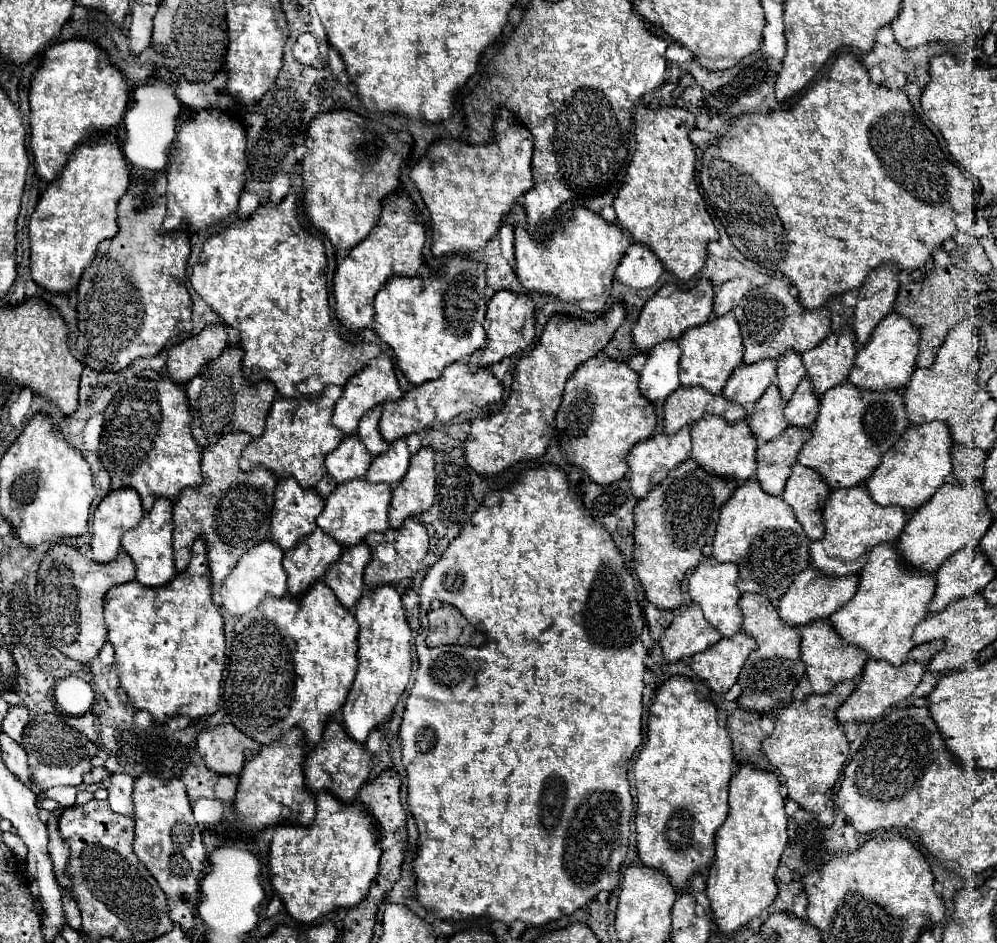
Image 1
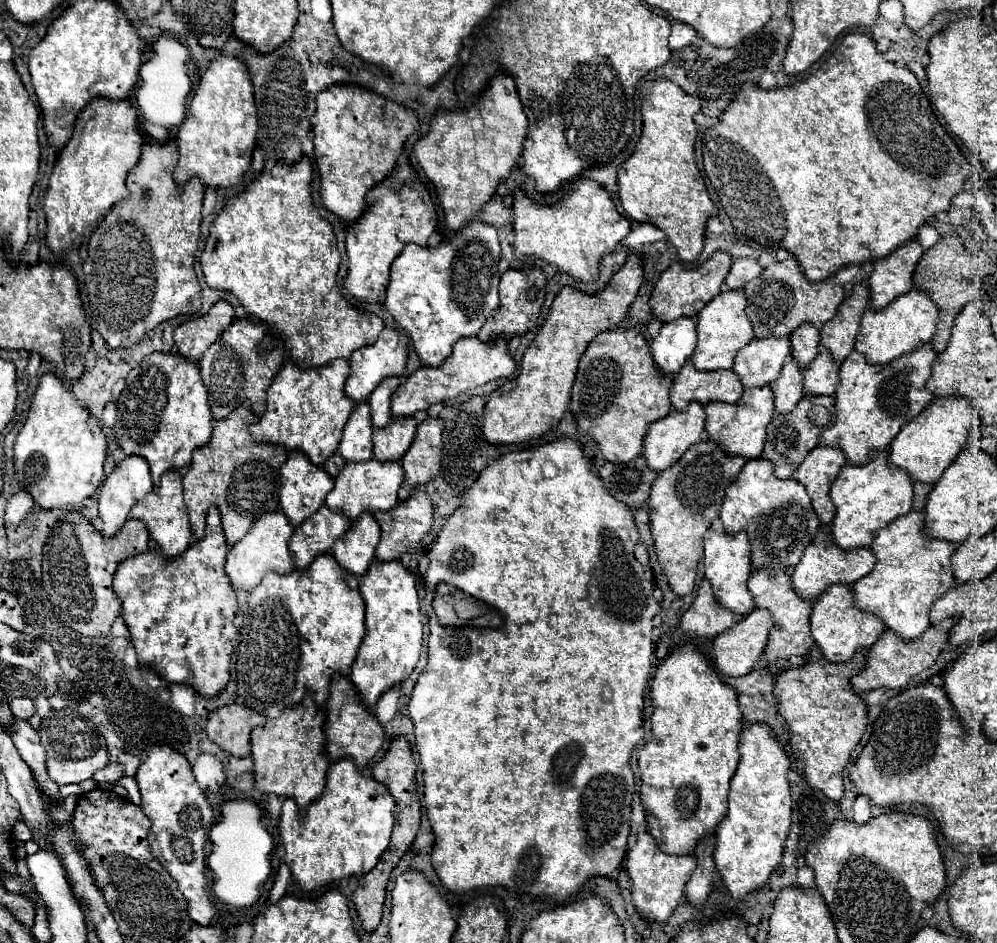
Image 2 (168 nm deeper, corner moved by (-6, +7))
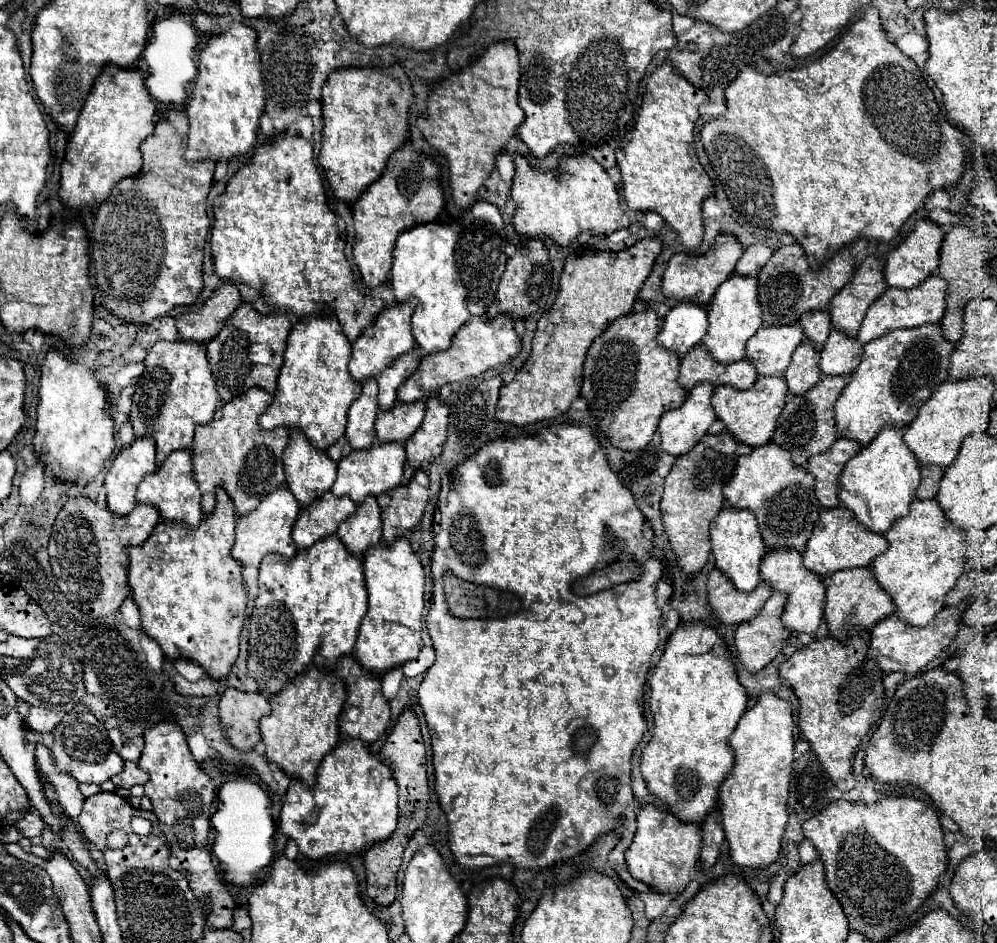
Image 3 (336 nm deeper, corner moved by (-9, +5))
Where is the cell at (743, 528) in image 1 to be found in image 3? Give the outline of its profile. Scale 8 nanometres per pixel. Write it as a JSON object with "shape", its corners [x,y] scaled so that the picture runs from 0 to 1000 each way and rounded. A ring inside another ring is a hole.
{"shape":[[[767,471],[739,488],[739,501],[725,517],[725,526],[733,539],[749,539],[757,545],[769,583],[793,581],[805,585],[821,551],[821,530],[815,522],[815,509],[807,496],[793,492],[793,484],[789,484],[785,475]]]}

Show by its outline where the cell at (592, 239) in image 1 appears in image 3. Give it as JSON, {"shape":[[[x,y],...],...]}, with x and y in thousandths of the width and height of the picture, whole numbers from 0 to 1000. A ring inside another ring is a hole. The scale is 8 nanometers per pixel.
{"shape":[[[521,163],[515,168],[515,172],[517,172],[517,189],[515,189],[515,197],[513,197],[513,208],[519,214],[515,240],[523,250],[529,250],[529,252],[549,250],[561,261],[571,261],[585,246],[591,246],[593,250],[609,250],[617,244],[631,242],[633,235],[621,218],[619,197],[613,193],[611,185],[595,168],[591,168],[591,165],[571,165],[555,182],[547,182],[547,180],[539,180],[539,178],[531,176],[529,170]]]}

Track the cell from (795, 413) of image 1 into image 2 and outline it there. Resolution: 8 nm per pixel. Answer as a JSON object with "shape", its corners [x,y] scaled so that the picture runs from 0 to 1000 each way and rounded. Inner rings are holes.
{"shape":[[[822,371],[820,380],[812,384],[806,392],[806,414],[808,418],[830,418],[835,420],[841,409],[843,386],[837,384],[830,371]]]}

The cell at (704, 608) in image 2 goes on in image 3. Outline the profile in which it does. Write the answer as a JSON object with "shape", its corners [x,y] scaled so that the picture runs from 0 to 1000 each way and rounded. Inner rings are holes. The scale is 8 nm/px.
{"shape":[[[715,602],[709,613],[709,638],[715,647],[715,655],[721,662],[743,662],[753,657],[757,651],[761,651],[761,645],[765,645],[767,636],[773,632],[773,626],[763,619],[757,624],[757,628],[745,630],[737,628],[733,619],[729,619],[729,613],[725,607]]]}

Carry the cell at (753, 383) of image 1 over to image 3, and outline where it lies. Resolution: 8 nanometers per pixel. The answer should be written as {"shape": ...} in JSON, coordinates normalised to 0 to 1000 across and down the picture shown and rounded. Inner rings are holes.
{"shape":[[[801,344],[785,348],[763,348],[749,363],[747,382],[753,384],[761,399],[785,399],[795,371],[805,363]]]}

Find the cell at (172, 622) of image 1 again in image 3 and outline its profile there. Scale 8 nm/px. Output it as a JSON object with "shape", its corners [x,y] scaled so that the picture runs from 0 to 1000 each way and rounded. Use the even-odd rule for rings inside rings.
{"shape":[[[220,517],[216,541],[200,556],[200,560],[176,560],[176,556],[159,554],[145,577],[129,583],[129,624],[141,649],[143,670],[161,685],[170,700],[192,700],[214,721],[226,721],[230,717],[240,694],[240,672],[246,657],[248,632],[244,626],[242,602],[232,594],[236,551],[236,537],[224,517]]]}

